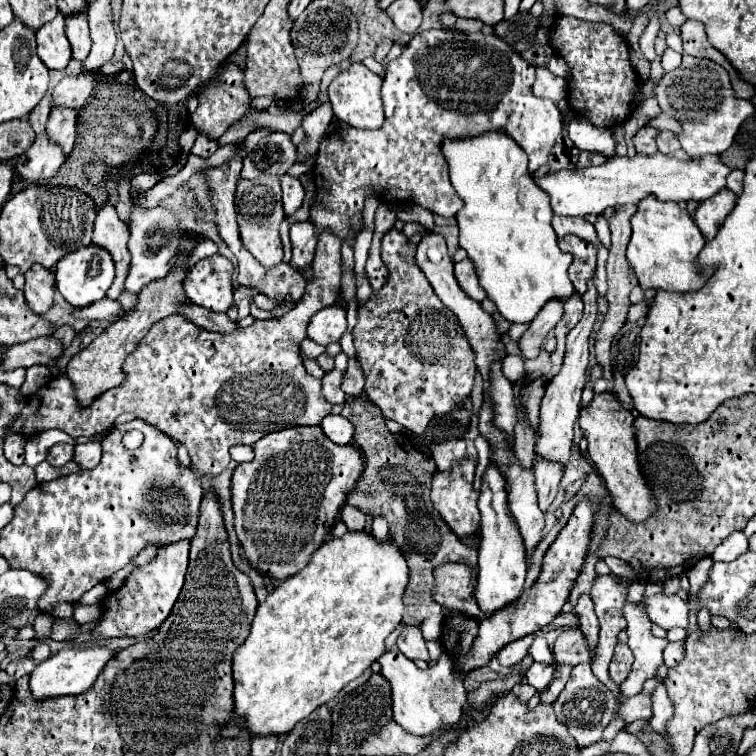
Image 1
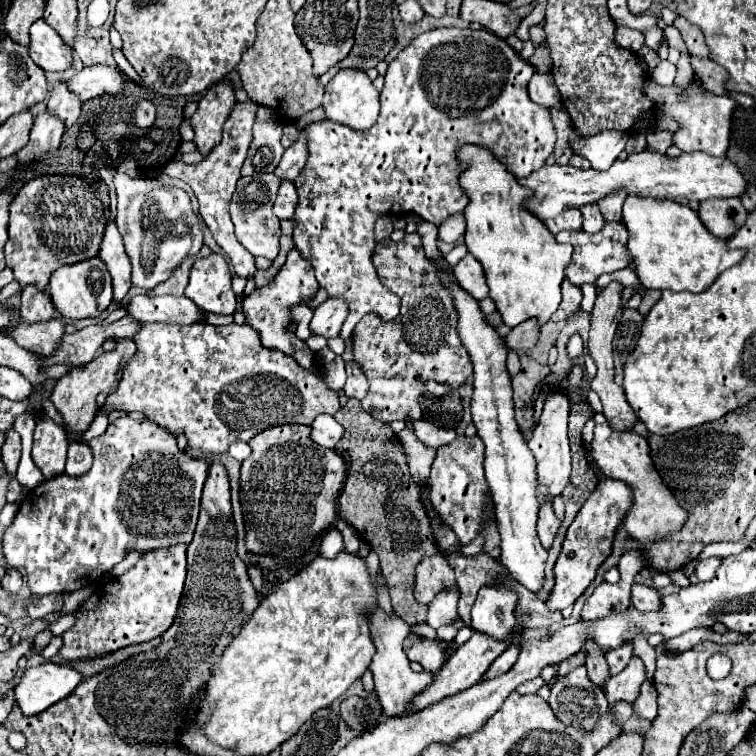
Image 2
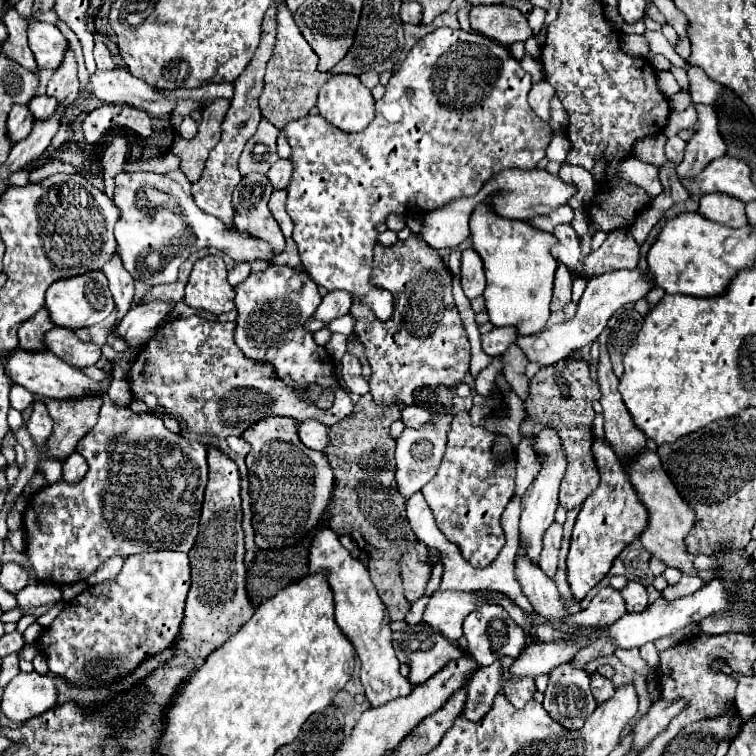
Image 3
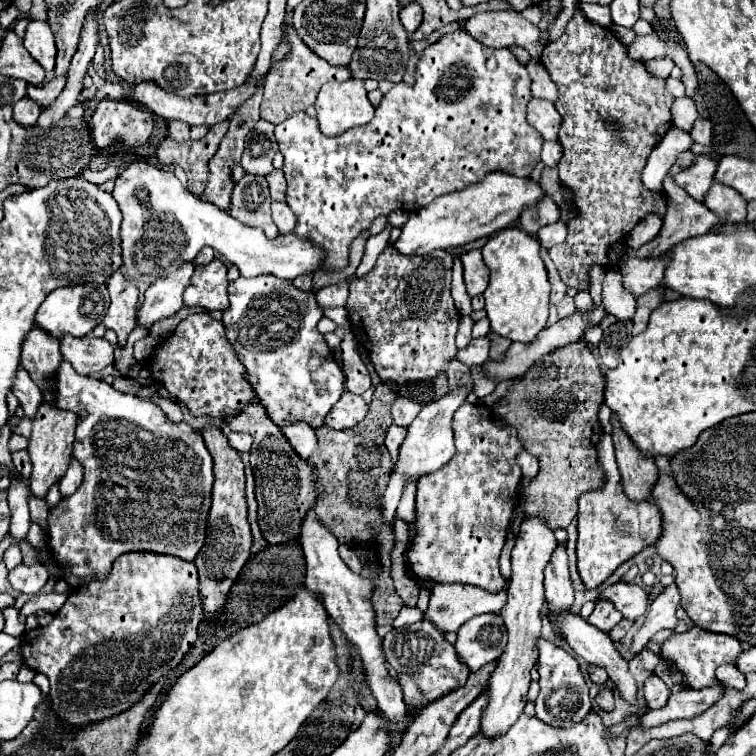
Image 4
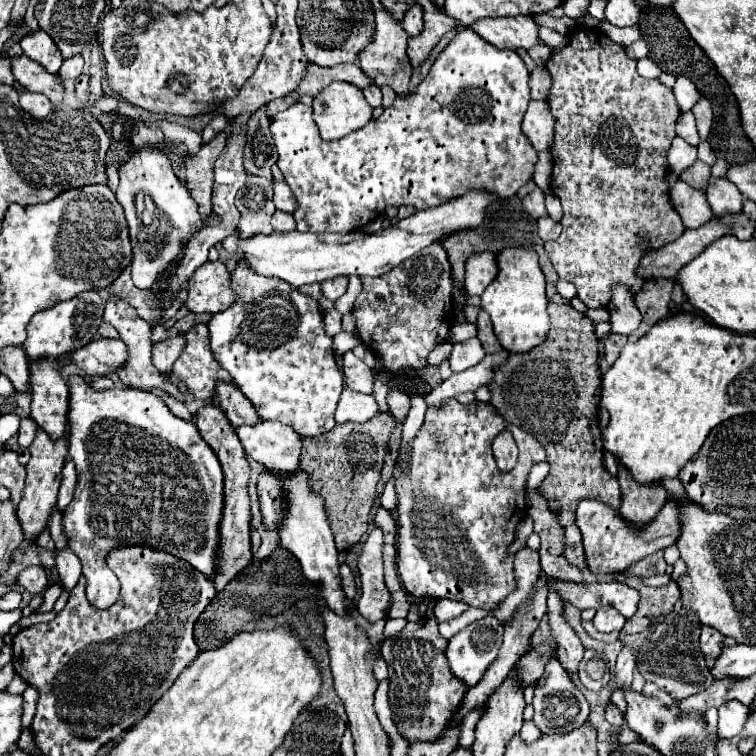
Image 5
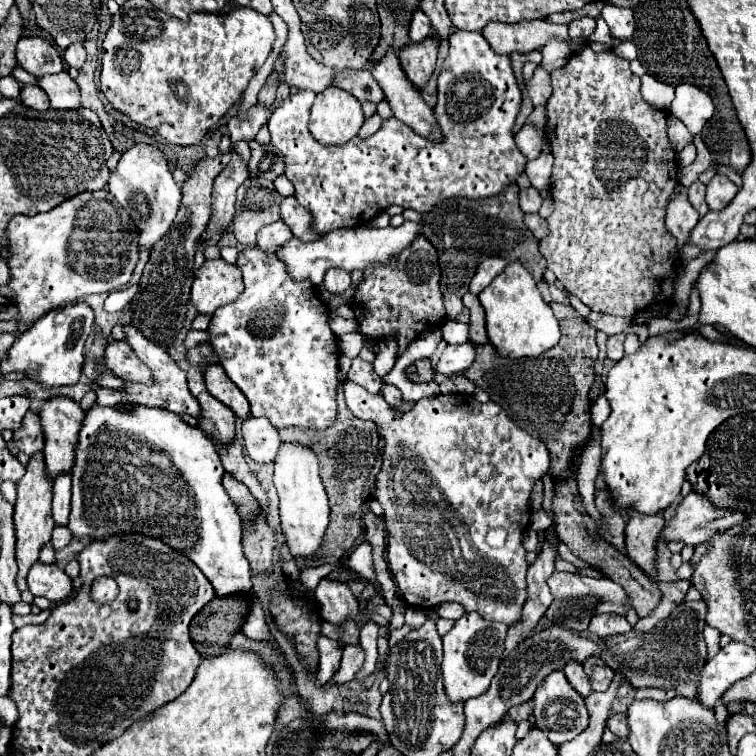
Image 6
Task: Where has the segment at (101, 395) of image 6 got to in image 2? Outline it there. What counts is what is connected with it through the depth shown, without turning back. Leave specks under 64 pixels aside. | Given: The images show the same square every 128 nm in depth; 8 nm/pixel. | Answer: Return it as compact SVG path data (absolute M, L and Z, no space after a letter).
M108 222L108 228L104 232L102 248L100 248L100 260L104 260L114 286L114 300L122 302L124 296L130 290L130 264L128 256L124 256L124 246L120 240L120 232L114 222Z

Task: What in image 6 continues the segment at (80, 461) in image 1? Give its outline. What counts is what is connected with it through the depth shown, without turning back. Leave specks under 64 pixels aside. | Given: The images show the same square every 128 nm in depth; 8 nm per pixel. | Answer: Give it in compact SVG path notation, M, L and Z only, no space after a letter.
M70 474L58 476L54 480L54 500L52 500L52 518L58 526L68 524L68 514L70 514Z

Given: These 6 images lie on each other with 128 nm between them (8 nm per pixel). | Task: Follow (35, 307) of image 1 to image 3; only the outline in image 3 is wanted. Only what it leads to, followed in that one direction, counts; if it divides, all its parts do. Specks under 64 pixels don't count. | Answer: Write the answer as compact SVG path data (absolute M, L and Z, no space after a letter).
M40 310L36 312L36 316L32 316L30 320L26 320L20 330L18 330L18 338L20 338L20 348L24 348L26 352L42 352L46 350L44 344L44 334L48 330L52 330L52 322L48 320L48 312Z

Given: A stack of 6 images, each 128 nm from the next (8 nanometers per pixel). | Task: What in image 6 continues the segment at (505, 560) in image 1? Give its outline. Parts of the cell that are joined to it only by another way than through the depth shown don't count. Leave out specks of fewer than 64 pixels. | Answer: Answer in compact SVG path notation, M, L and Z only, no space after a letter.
M464 612L460 620L442 636L442 678L444 690L450 702L466 702L470 698L482 696L492 678L498 672L498 666L504 658L504 638L508 626L502 622L490 622L478 616L478 612Z

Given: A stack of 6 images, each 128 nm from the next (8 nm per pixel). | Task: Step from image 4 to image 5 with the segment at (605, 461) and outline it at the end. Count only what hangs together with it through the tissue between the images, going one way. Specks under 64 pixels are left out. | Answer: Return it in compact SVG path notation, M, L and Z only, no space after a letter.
M580 500L576 508L576 524L582 532L584 550L588 566L594 574L614 574L630 568L638 560L642 560L648 554L654 554L658 550L664 550L678 542L680 538L680 504L676 500L670 500L664 504L664 508L658 512L656 520L648 524L648 528L634 530L630 528L620 514L612 512L606 504L600 504L598 500Z

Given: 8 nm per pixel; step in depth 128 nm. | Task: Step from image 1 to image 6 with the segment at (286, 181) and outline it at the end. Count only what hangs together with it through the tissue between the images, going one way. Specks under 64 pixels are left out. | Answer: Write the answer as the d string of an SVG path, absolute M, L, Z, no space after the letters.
M278 220L276 224L270 224L270 226L264 226L260 232L258 232L258 246L266 252L276 252L278 248L282 248L288 240L292 238L292 232L290 228Z

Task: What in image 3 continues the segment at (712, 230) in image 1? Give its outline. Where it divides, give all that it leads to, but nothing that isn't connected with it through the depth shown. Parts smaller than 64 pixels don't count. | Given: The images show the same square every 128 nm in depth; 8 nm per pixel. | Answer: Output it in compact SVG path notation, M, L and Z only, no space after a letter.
M710 192L700 198L700 208L698 212L718 224L730 226L730 228L740 228L746 226L746 214L744 214L744 202L722 194L722 192Z

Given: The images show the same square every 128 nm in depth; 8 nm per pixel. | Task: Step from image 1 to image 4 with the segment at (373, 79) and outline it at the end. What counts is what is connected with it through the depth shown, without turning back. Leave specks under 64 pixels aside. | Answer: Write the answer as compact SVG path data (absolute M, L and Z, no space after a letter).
M358 78L324 84L314 108L320 130L326 136L340 136L350 128L370 122L374 116L374 106L366 96L364 82Z

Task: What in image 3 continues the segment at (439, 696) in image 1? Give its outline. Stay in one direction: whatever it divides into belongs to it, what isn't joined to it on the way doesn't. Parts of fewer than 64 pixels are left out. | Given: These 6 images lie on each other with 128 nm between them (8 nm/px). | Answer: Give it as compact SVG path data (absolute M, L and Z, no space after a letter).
M326 528L326 532L318 532L310 546L310 572L324 572L326 580L334 594L336 604L336 624L344 632L344 636L352 642L356 656L362 662L360 668L360 682L364 686L366 698L372 706L382 706L394 698L404 696L406 692L412 692L412 686L404 676L398 672L398 658L392 648L392 630L390 630L390 618L388 612L374 588L374 582L370 580L368 570L362 566L360 560L352 558L350 552L340 544L338 536Z

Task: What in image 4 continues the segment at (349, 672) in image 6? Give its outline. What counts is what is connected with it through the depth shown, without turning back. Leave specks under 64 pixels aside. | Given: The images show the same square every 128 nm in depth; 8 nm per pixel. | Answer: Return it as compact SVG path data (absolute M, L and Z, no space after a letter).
M404 608L404 610L398 614L398 618L392 622L392 626L394 626L394 628L408 626L408 624L418 622L418 620L422 620L422 618L424 618L424 614L422 614L418 608Z

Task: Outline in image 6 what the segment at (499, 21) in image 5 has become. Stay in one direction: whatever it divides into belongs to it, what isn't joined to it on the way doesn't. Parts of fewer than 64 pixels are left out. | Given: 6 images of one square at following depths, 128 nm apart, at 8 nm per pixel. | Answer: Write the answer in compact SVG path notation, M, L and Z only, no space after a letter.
M522 20L516 24L492 22L482 30L482 36L488 40L490 48L496 54L528 54L532 50L540 50L550 40L570 42L572 52L580 52L586 46L586 40L572 40L568 36L568 26L564 24L548 24L546 20Z

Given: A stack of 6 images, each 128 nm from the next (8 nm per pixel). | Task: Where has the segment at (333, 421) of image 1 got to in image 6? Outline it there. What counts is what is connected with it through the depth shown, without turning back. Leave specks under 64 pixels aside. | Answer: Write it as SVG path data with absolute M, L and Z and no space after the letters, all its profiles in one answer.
M246 418L242 424L242 438L244 438L244 448L250 454L252 460L264 464L264 462L274 462L276 452L282 444L278 430L268 424L264 418Z

